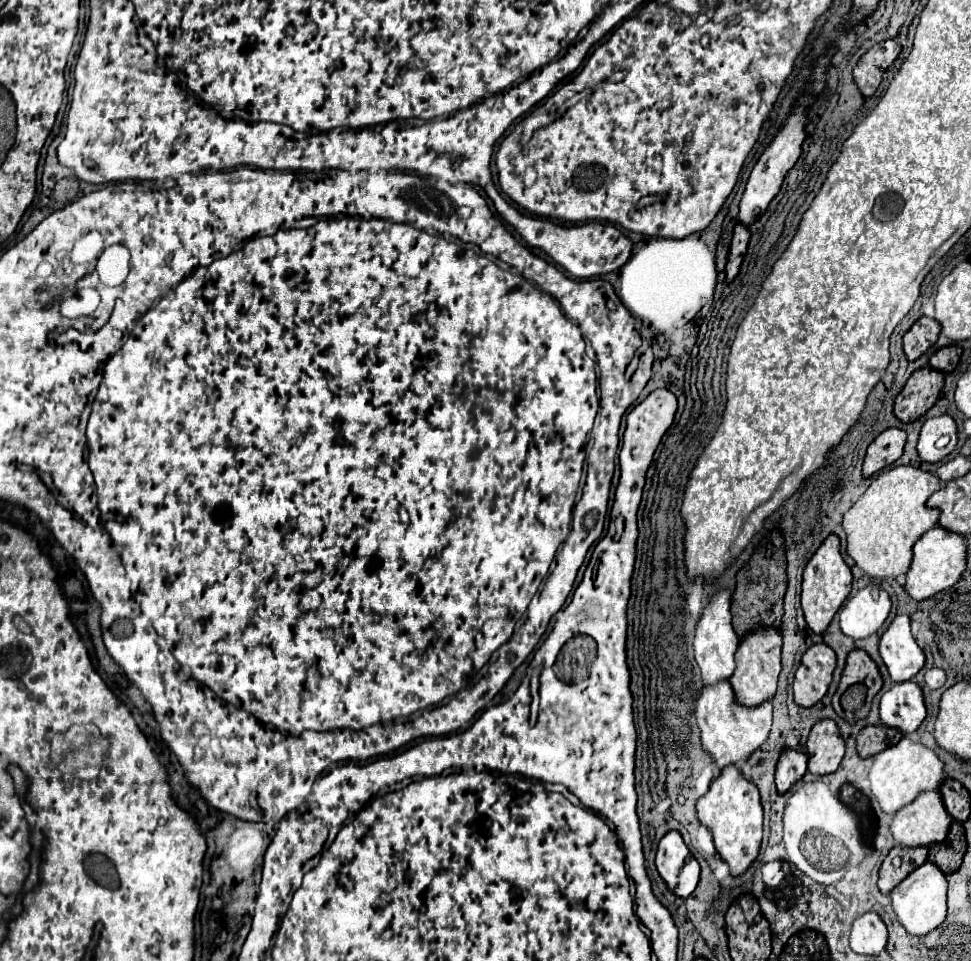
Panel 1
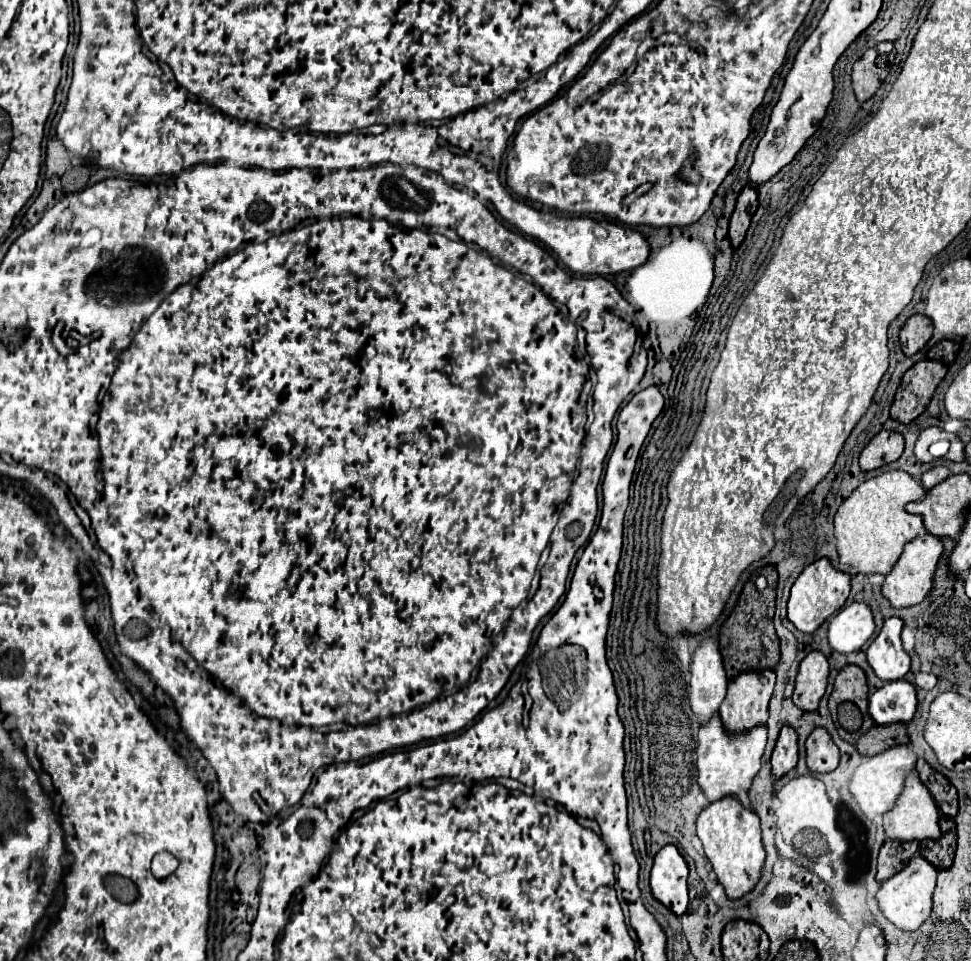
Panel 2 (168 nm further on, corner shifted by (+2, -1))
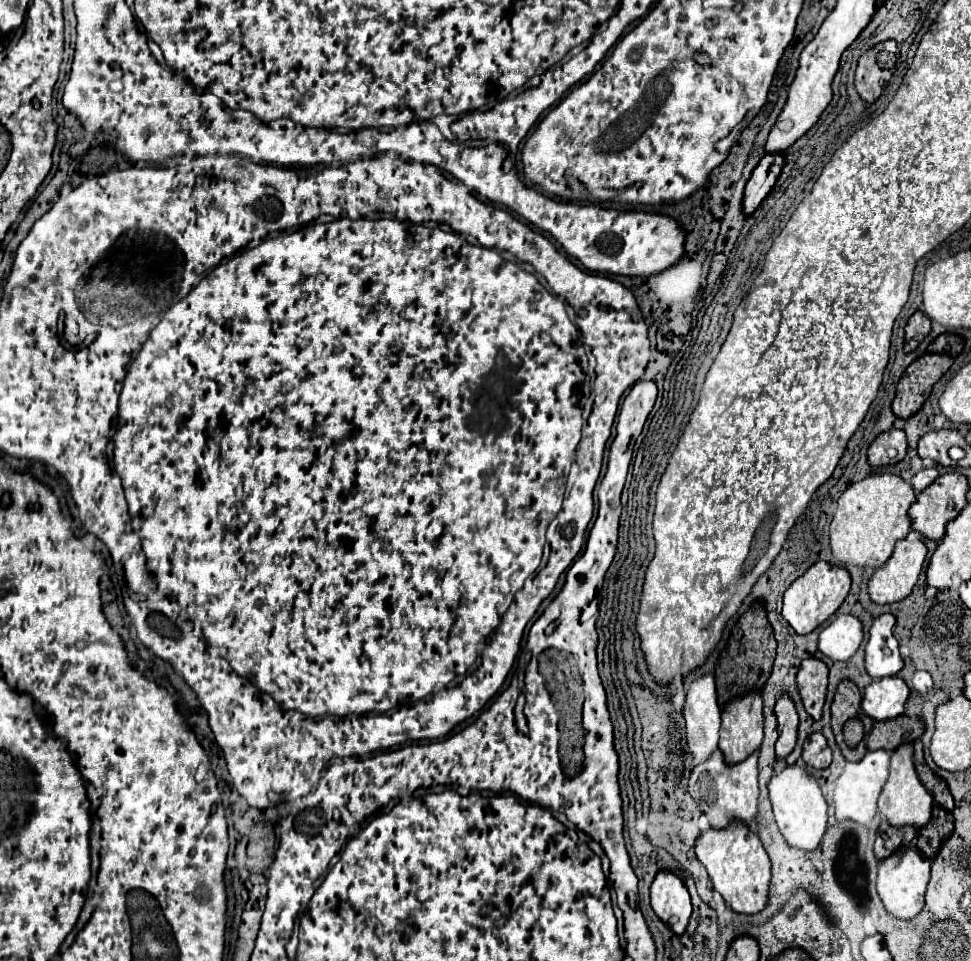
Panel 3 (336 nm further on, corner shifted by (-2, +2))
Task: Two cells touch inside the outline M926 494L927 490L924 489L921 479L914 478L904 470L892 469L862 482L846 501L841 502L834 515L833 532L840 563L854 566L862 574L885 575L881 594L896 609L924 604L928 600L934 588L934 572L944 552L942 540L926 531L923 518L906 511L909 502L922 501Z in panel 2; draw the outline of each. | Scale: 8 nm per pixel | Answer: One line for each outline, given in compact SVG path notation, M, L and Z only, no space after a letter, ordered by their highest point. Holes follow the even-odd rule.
M892 469L862 482L834 515L833 532L840 563L854 566L862 574L890 574L904 546L926 531L923 518L906 511L909 502L922 501L926 494L921 479L904 470Z
M927 531L904 546L898 562L895 563L890 574L885 575L886 579L881 586L881 594L887 598L887 601L890 601L893 608L912 607L916 604L924 604L928 600L928 596L932 594L932 588L934 588L934 572L938 568L938 562L940 562L943 552L942 540Z

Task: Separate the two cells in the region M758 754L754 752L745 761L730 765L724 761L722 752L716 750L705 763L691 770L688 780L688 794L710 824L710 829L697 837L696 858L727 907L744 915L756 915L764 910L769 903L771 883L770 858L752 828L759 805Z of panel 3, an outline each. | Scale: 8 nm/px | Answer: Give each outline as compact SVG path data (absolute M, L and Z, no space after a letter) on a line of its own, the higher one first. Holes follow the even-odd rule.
M716 750L705 763L691 770L688 780L688 794L698 804L698 810L706 815L710 828L724 829L732 822L741 822L752 828L759 805L758 754L747 757L745 761L730 765L724 761L722 752Z
M732 822L724 829L710 828L697 838L696 858L705 867L713 889L724 898L727 907L744 915L756 915L763 911L769 903L771 862L754 828Z

